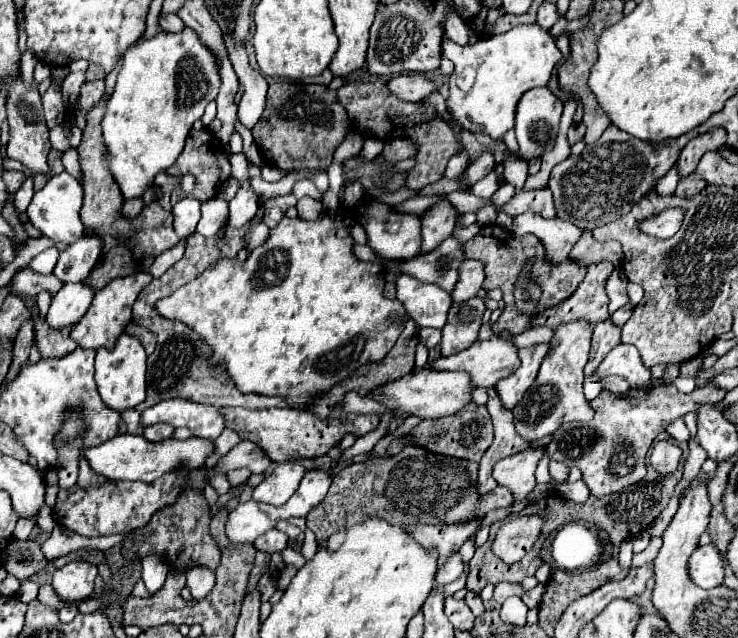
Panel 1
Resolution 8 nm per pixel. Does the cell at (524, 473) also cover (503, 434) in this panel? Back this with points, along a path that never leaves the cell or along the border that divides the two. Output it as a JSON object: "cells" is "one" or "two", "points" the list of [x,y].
{"cells":"two","points":[[496,486],[495,478],[493,477],[494,466],[504,458],[512,457],[514,454],[523,452],[530,447]]}

